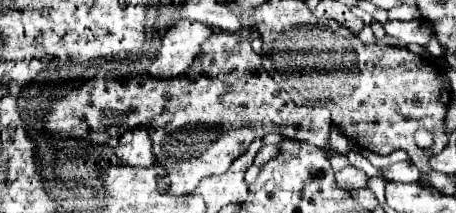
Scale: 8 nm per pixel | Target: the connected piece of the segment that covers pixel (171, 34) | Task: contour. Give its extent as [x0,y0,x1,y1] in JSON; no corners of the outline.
[148,20,212,76]

